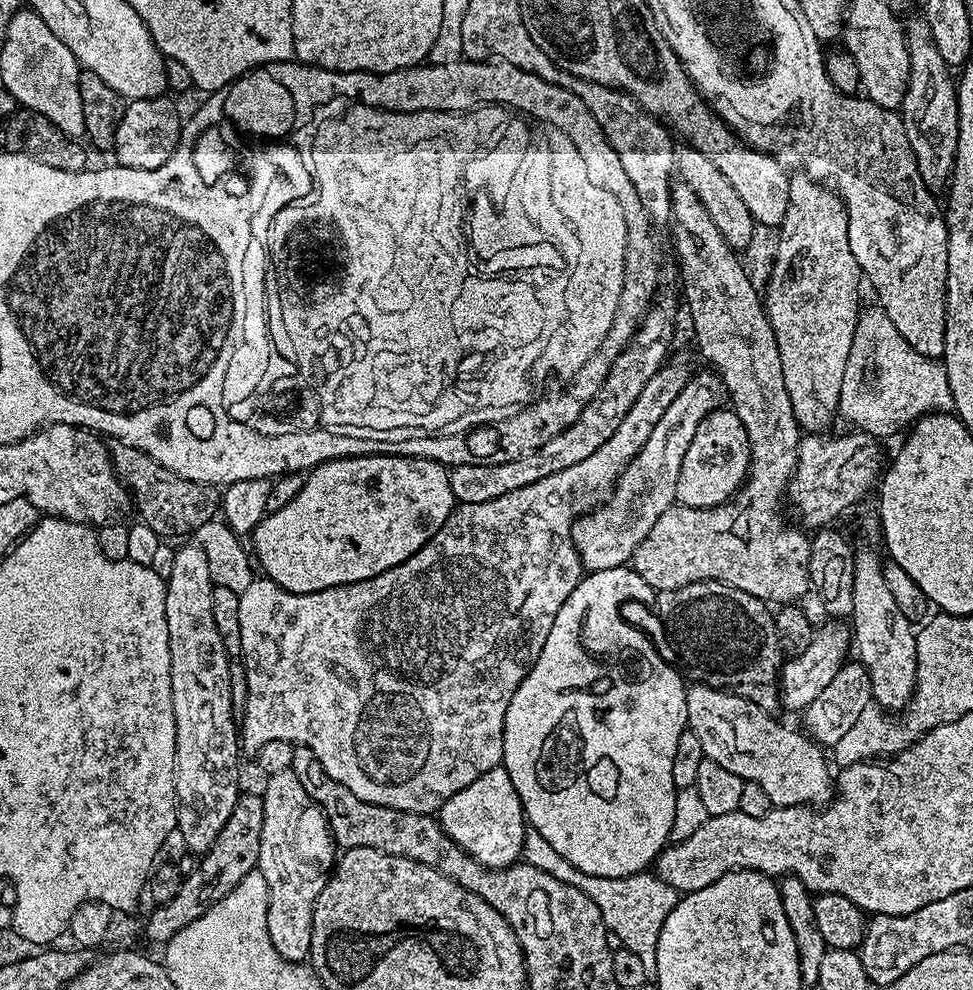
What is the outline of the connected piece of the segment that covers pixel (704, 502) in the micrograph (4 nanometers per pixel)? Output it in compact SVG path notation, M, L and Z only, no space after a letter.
M731 410L712 412L698 426L698 432L682 460L681 473L678 474L677 482L677 501L691 508L717 508L719 504L727 504L744 484L744 480L748 476L749 460L750 450L748 449L746 430L735 412Z

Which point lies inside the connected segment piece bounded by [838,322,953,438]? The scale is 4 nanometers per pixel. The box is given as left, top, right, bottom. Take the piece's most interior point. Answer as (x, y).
(922, 388)

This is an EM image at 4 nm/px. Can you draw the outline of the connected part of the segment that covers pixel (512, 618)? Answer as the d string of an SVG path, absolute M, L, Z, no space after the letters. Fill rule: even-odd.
M676 352L671 353L670 359L661 366L653 377L650 378L644 386L642 386L642 392L638 394L638 398L634 398L634 404L630 406L630 410L626 410L626 416L622 418L622 422L619 423L618 428L614 430L613 434L606 442L602 443L602 446L598 447L598 450L594 454L590 454L588 458L582 459L577 465L569 466L564 470L559 470L556 474L550 474L542 481L534 482L532 485L522 486L521 489L514 490L513 492L507 492L502 494L501 497L494 498L492 501L482 502L484 508L466 508L463 504L457 503L456 506L460 510L453 509L456 513L454 516L452 513L450 516L452 520L446 518L445 522L448 523L448 528L443 528L444 532L438 529L433 540L432 537L429 540L432 544L427 544L428 548L424 545L421 546L424 552L418 549L420 556L416 554L416 560L407 558L406 562L402 562L399 566L395 567L394 570L386 570L378 578L366 578L360 580L355 586L338 586L337 588L327 588L325 592L319 594L290 594L288 589L279 588L274 586L272 580L265 580L263 578L253 579L250 586L246 586L244 592L239 593L238 600L240 605L236 608L236 624L240 627L240 652L244 655L244 675L242 676L243 687L246 688L252 684L252 696L249 696L246 692L242 696L242 704L244 705L244 717L241 715L238 720L238 739L242 745L245 753L256 754L262 750L262 746L265 746L266 742L271 742L274 739L284 739L286 742L293 746L299 746L301 748L309 748L314 750L314 758L318 758L318 762L326 770L326 774L330 774L330 778L334 778L334 782L342 782L342 786L346 786L346 790L350 790L350 794L358 794L358 798L362 798L362 802L374 802L378 806L390 806L394 810L406 810L407 812L425 812L427 814L439 813L440 807L438 802L442 802L442 798L447 798L448 794L458 794L458 790L462 790L462 786L466 786L466 782L474 782L474 778L478 778L478 774L482 774L482 770L494 770L495 768L501 767L504 759L504 723L506 722L506 706L512 698L514 698L514 692L518 690L518 686L522 682L522 678L532 664L535 663L536 659L542 654L542 646L546 646L546 637L544 632L550 634L550 628L554 626L554 618L558 614L558 610L562 610L562 602L566 602L566 598L570 598L570 594L574 590L574 586L578 586L578 582L582 579L582 567L578 550L571 538L572 524L575 523L580 516L584 516L591 512L593 509L599 509L601 505L605 503L608 496L612 492L612 487L615 484L615 480L622 474L627 464L630 462L635 455L639 454L640 449L644 446L646 438L649 437L657 425L658 418L670 407L670 402L674 401L674 398L681 393L682 388L688 384L688 380L694 375L694 367L692 368L692 356L688 352Z

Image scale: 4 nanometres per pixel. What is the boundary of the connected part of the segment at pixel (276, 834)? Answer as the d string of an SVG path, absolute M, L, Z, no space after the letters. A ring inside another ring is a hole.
M288 768L269 775L267 778L272 781L274 788L262 788L262 790L268 794L268 816L263 816L262 820L264 846L259 846L259 848L264 848L264 850L259 850L259 862L257 864L257 871L263 875L263 878L265 878L267 882L268 913L266 914L266 926L270 930L270 942L274 942L274 950L278 950L278 954L282 954L282 958L284 960L289 960L290 962L299 964L309 959L308 951L310 950L310 930L312 929L312 919L314 918L314 906L318 902L319 894L325 888L325 884L331 876L331 871L318 870L318 868L316 868L316 864L314 864L312 860L308 860L308 858L306 858L306 854L300 854L300 850L298 850L298 846L300 846L300 836L302 836L302 834L298 832L299 819L302 813L304 813L304 810L306 810L306 808L312 804L309 796L306 794L306 790L303 789L302 782L299 781L298 776L294 774L291 768Z

